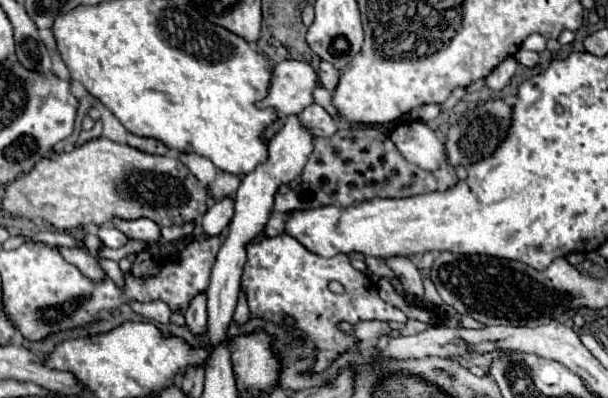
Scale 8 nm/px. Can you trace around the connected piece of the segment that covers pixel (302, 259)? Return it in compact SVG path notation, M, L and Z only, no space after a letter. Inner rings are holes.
M278 234L274 238L262 238L258 242L250 242L250 244L246 244L246 254L248 254L248 260L244 264L242 290L244 290L246 300L248 300L250 316L262 318L262 320L268 320L274 324L280 324L284 320L284 316L292 316L296 330L300 330L304 334L304 336L300 336L300 342L312 342L316 346L316 364L314 364L312 372L324 372L342 352L348 352L352 346L358 344L358 342L354 342L354 336L350 336L338 328L340 322L358 324L364 320L384 320L384 322L390 322L390 320L406 322L408 320L402 310L386 304L378 296L376 284L366 274L352 268L346 254L322 258L322 256L310 252L306 246L302 246L290 234ZM332 280L338 280L344 286L344 294L332 294L328 290L328 284Z

